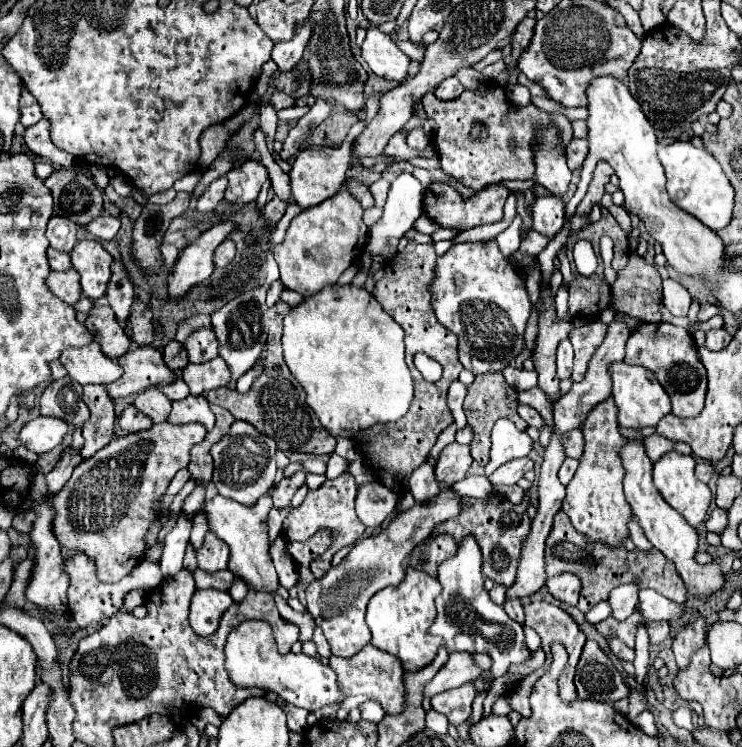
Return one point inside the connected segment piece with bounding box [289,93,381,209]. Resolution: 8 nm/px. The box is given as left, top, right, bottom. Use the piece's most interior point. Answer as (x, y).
(317, 174)

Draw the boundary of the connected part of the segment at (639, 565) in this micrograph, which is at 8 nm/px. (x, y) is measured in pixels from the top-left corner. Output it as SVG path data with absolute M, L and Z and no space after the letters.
M559 511L555 515L555 523L553 523L553 529L547 539L545 561L547 561L547 575L549 577L561 575L561 573L573 573L581 579L583 613L587 613L599 601L607 601L609 591L613 587L623 585L623 583L635 583L639 589L647 589L647 587L655 589L657 593L673 599L673 601L685 603L685 599L687 599L685 585L681 583L673 563L669 563L665 559L665 555L661 555L657 549L627 551L621 547L609 547L609 545L605 547L605 543L591 541L591 539L587 539L587 535L581 535L579 531L575 531L575 527L571 525L569 517L563 511Z

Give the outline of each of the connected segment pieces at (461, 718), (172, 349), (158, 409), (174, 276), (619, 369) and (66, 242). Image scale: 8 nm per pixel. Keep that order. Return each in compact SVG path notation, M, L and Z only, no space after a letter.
M469 681L457 689L449 689L435 695L431 703L433 703L433 709L443 713L453 727L459 727L467 723L467 719L471 717L471 701L475 695L477 695L477 687L473 681Z
M169 341L163 349L163 359L165 365L173 371L181 371L189 361L187 361L187 351L179 341Z
M147 389L137 395L137 407L153 419L153 423L163 423L169 419L171 413L171 399L159 389Z
M223 219L215 227L203 231L195 243L181 251L177 265L169 275L169 295L173 295L173 299L177 299L177 295L185 295L185 291L189 291L189 287L197 285L199 281L209 279L215 267L215 249L237 229L239 225L235 221Z
M613 363L611 367L613 379L613 399L619 407L619 425L629 429L641 429L647 425L657 425L667 413L671 413L671 399L665 389L657 383L657 377L645 367L633 367L627 363Z
M55 215L47 225L47 239L57 251L69 253L77 243L77 229L77 223L73 223L71 219Z

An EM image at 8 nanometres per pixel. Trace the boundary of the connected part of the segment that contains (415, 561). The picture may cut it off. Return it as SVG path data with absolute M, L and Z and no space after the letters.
M437 533L433 537L429 537L427 541L419 543L413 551L411 551L411 559L409 565L429 573L431 577L437 575L437 567L441 563L441 559L449 559L449 555L453 555L453 547L455 547L455 539L449 533Z

